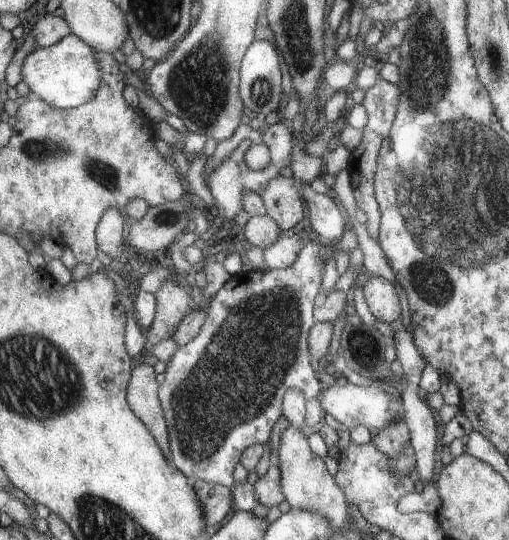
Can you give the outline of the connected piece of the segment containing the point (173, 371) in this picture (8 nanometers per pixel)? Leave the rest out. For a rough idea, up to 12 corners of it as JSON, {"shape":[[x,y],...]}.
{"shape":[[332,249],[241,270],[166,363],[171,469],[231,488],[286,389],[320,419]]}

